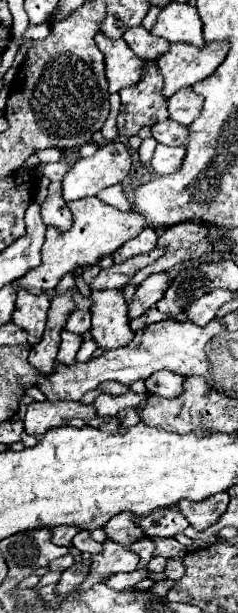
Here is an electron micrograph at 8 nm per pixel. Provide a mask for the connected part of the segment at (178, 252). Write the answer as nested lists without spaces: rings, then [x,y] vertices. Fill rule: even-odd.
[[[184,221],[172,227],[166,227],[158,237],[158,247],[166,247],[166,253],[152,265],[137,271],[128,285],[140,285],[150,273],[168,271],[178,263],[200,259],[204,253],[210,253],[212,241],[208,239],[208,227],[196,221]]]

